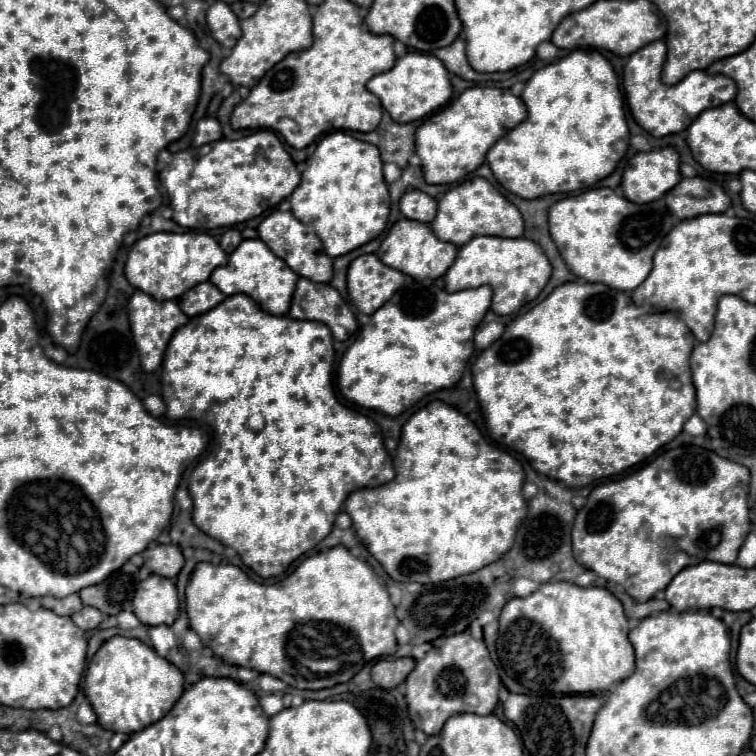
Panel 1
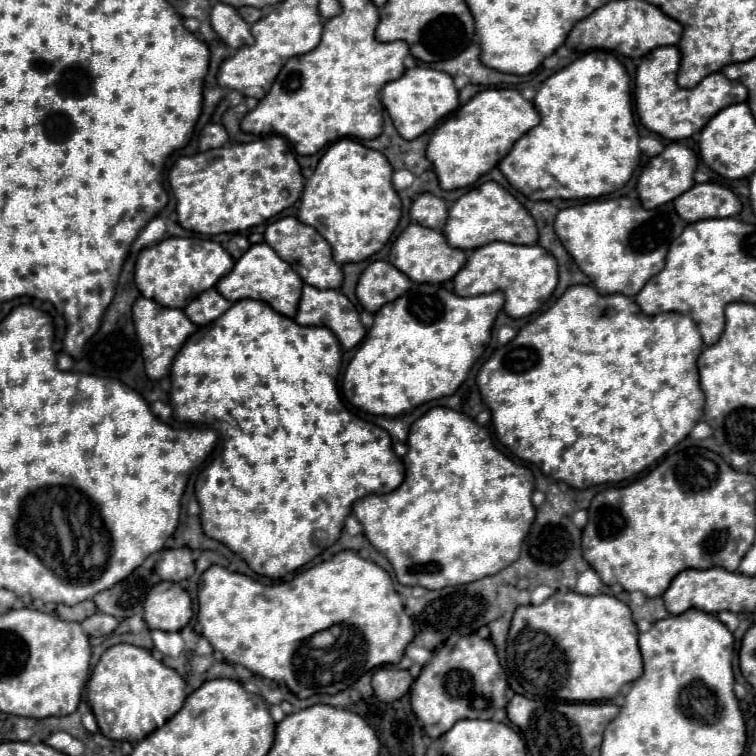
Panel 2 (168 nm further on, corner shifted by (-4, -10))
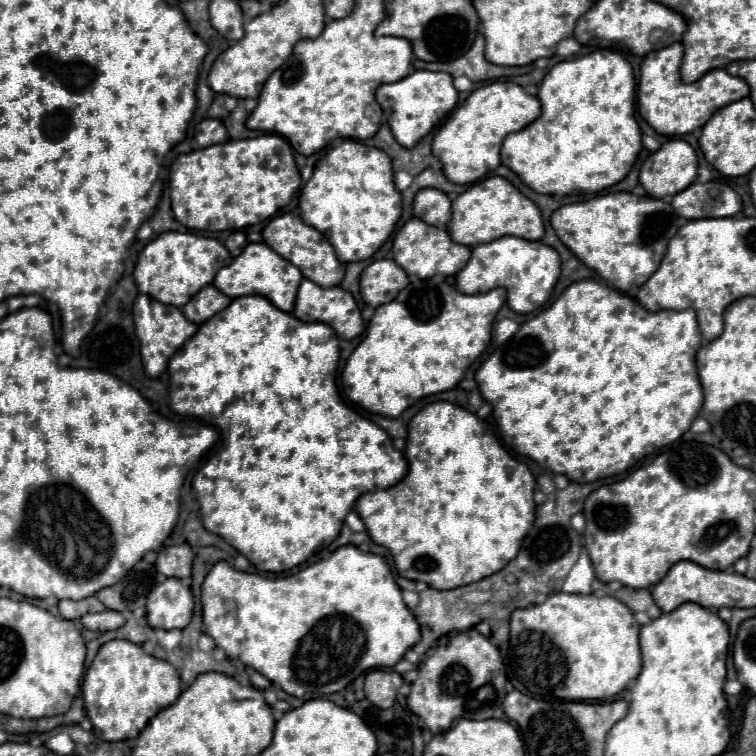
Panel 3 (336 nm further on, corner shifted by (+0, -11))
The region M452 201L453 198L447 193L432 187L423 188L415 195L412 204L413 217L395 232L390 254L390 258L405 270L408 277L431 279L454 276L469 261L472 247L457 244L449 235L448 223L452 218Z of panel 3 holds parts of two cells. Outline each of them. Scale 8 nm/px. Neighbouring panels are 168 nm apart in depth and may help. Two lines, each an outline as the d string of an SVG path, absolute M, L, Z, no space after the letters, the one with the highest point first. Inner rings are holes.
M423 188L414 197L412 215L437 228L446 228L452 218L452 201L442 190Z
M414 216L395 232L392 246L390 258L405 270L408 277L420 279L454 276L466 266L472 253L472 247L457 244L451 239L448 227L437 228Z

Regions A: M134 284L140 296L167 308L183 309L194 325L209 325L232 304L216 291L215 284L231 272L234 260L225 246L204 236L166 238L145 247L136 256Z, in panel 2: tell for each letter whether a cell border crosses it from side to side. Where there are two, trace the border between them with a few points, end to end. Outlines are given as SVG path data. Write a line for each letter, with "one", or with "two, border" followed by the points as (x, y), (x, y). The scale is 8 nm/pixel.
A: two, border (214, 288), (202, 290), (183, 309)

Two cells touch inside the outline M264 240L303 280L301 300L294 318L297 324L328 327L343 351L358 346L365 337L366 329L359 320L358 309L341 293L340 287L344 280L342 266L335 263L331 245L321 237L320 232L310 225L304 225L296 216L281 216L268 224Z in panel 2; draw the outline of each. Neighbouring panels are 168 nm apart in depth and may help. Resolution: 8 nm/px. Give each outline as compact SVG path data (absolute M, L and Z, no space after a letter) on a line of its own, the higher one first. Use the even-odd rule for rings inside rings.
M296 216L277 217L272 219L265 229L264 242L271 246L281 259L289 263L293 271L303 280L303 284L309 284L317 289L340 290L344 276L342 266L335 263L332 256L332 248L320 232L310 225L304 225Z
M303 284L301 300L294 320L302 326L328 327L336 336L342 350L358 346L366 334L366 329L359 320L360 312L351 301L337 289L317 289L309 284Z

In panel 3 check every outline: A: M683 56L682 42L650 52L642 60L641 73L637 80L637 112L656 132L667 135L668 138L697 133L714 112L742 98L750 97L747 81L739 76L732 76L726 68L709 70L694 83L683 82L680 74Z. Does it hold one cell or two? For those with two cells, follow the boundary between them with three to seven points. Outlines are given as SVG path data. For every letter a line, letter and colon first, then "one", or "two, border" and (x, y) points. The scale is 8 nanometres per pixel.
A: one

